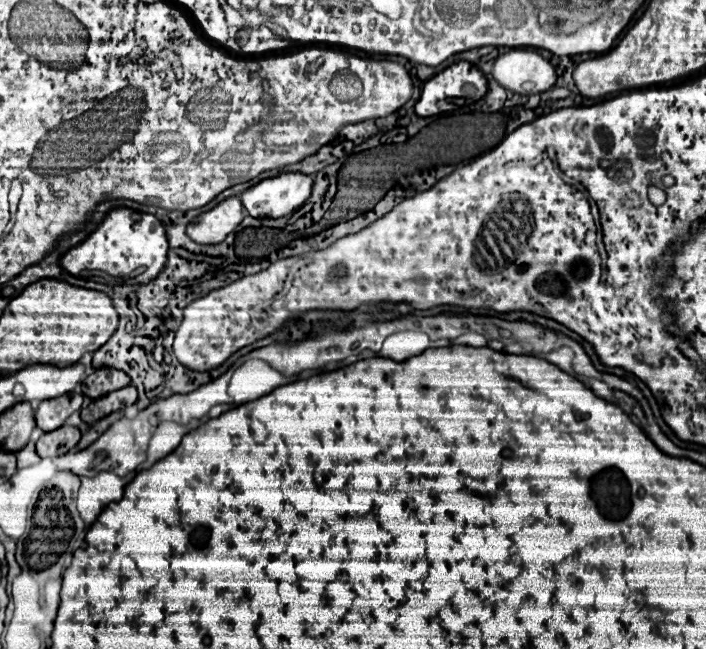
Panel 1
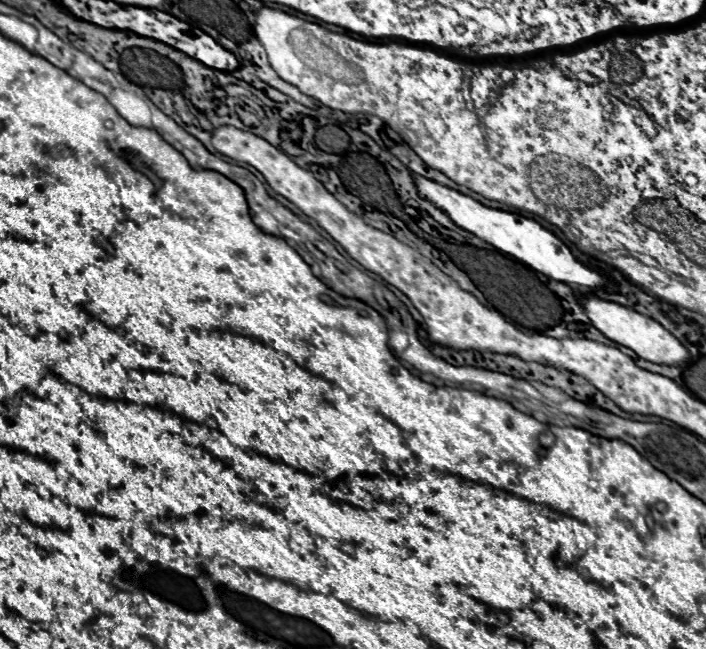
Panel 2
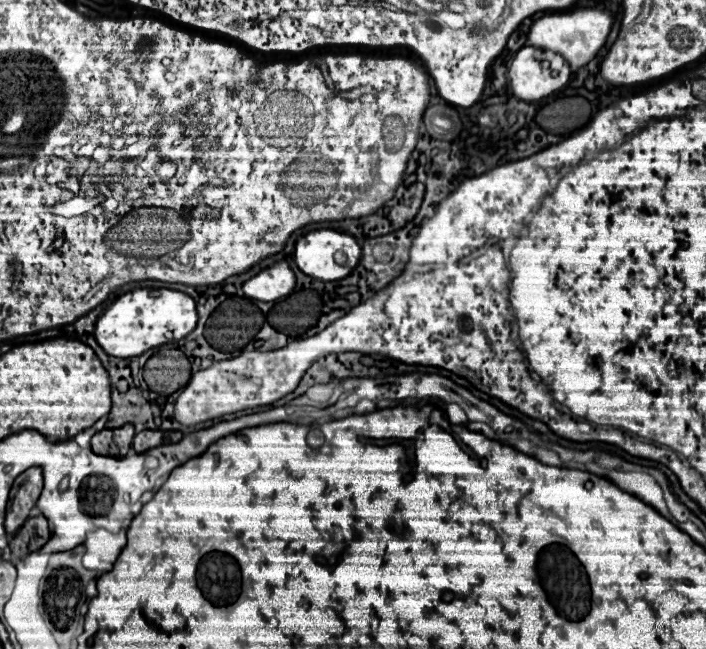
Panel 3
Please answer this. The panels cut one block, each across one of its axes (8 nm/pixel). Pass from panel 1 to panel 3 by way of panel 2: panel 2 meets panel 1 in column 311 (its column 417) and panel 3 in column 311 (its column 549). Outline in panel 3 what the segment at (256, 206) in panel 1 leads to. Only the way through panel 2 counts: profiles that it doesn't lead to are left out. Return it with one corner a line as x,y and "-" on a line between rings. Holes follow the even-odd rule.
314,230
314,232
308,232
308,234
300,236
296,240
296,246
294,246
294,260
296,260
298,268
304,274
308,274
308,276
318,278
318,280
326,280
326,282
340,280
340,278
348,276
356,268
360,256
362,256
362,248
356,242
356,238
350,236
350,234
334,232
334,230
-
336,252
344,252
346,254
346,262
344,264
338,264
334,260

